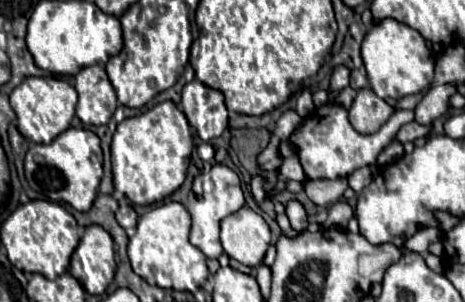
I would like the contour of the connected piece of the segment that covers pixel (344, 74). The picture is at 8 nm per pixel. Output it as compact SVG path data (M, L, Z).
M348 66L334 68L332 80L330 80L330 100L336 98L336 92L340 92L342 88L348 86L348 80L350 80L350 68Z

